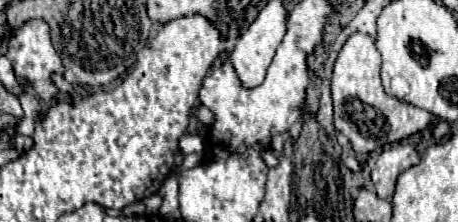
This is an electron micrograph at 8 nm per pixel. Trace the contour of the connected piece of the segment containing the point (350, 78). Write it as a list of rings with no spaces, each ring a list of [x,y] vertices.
[[[351,34],[339,52],[333,68],[331,92],[335,106],[335,130],[343,132],[357,154],[369,154],[389,142],[399,142],[411,134],[425,130],[433,122],[433,114],[417,106],[387,96],[379,78],[381,54],[367,34]]]

